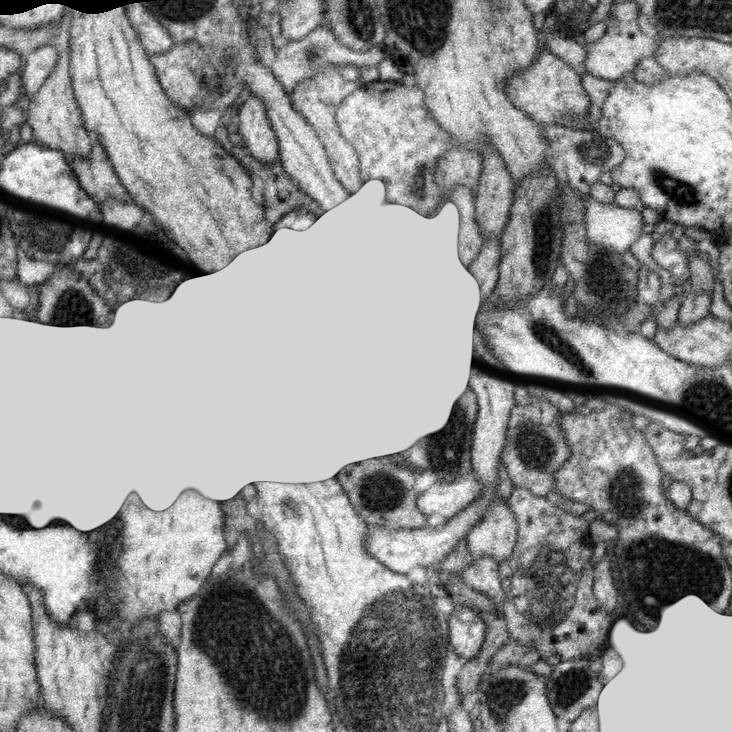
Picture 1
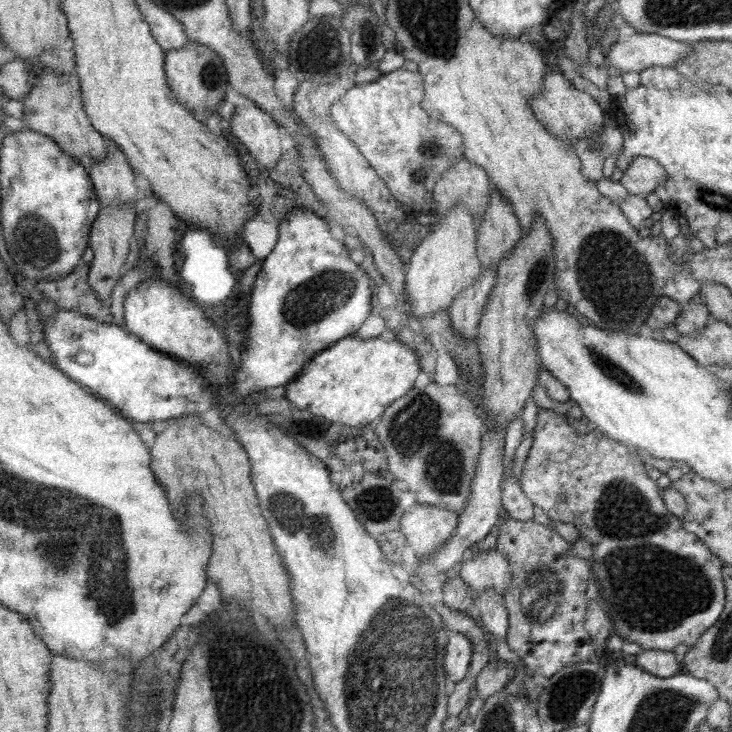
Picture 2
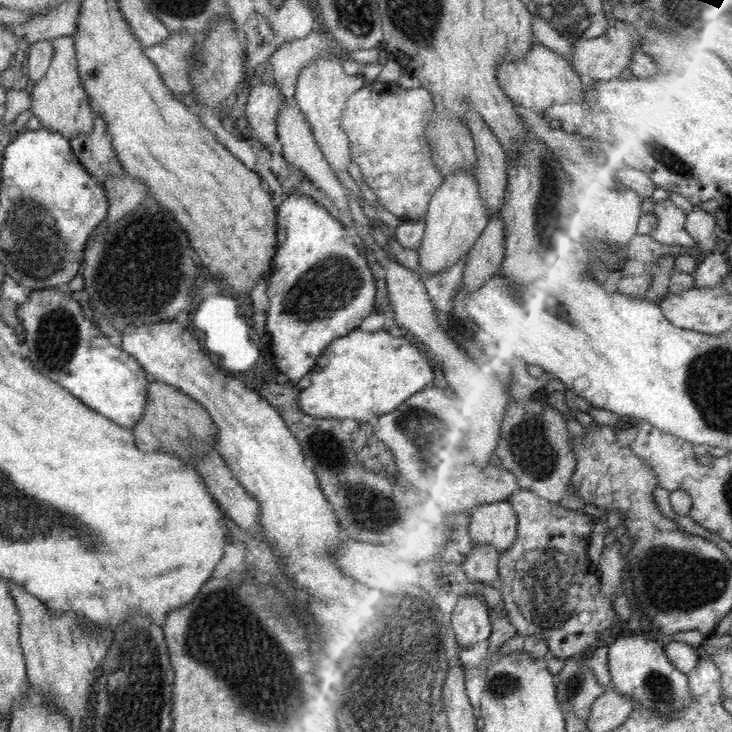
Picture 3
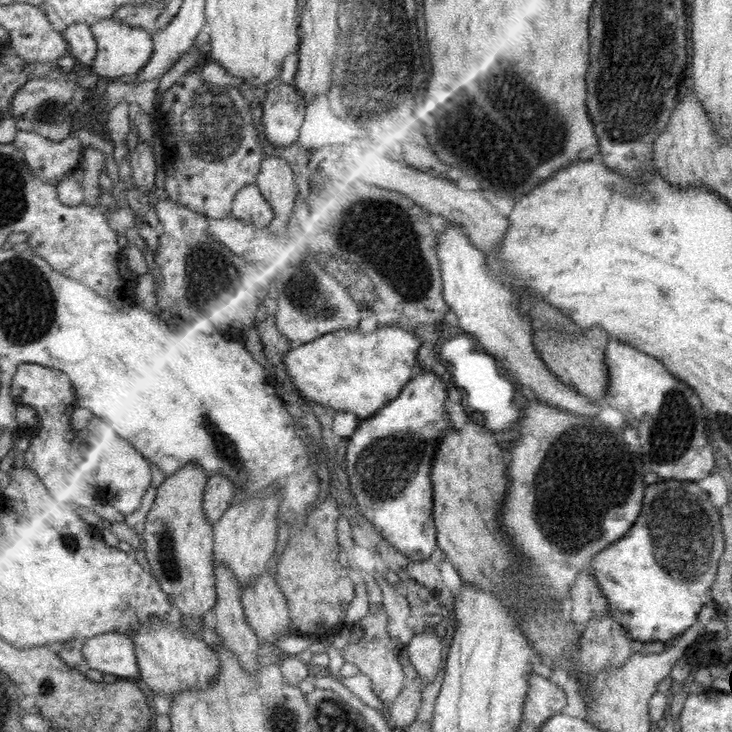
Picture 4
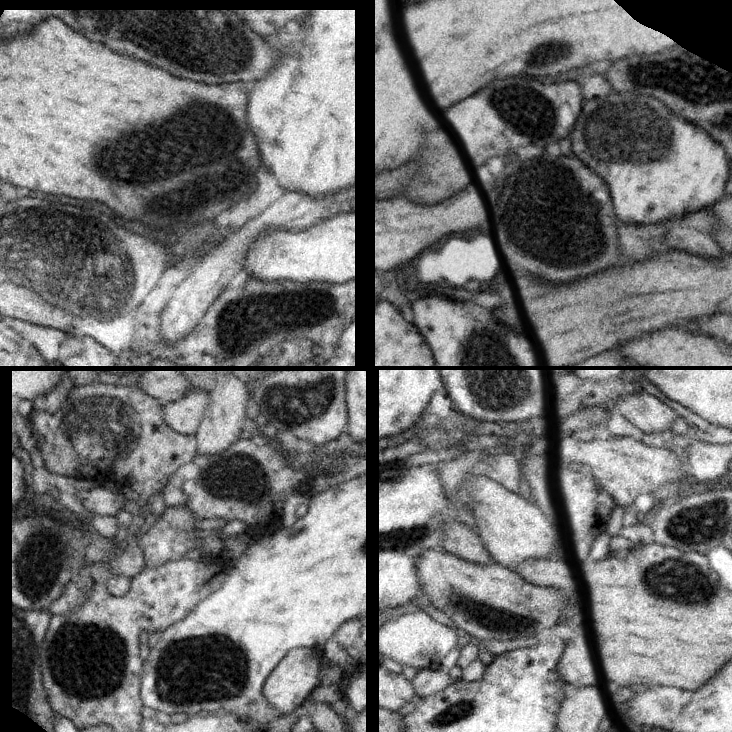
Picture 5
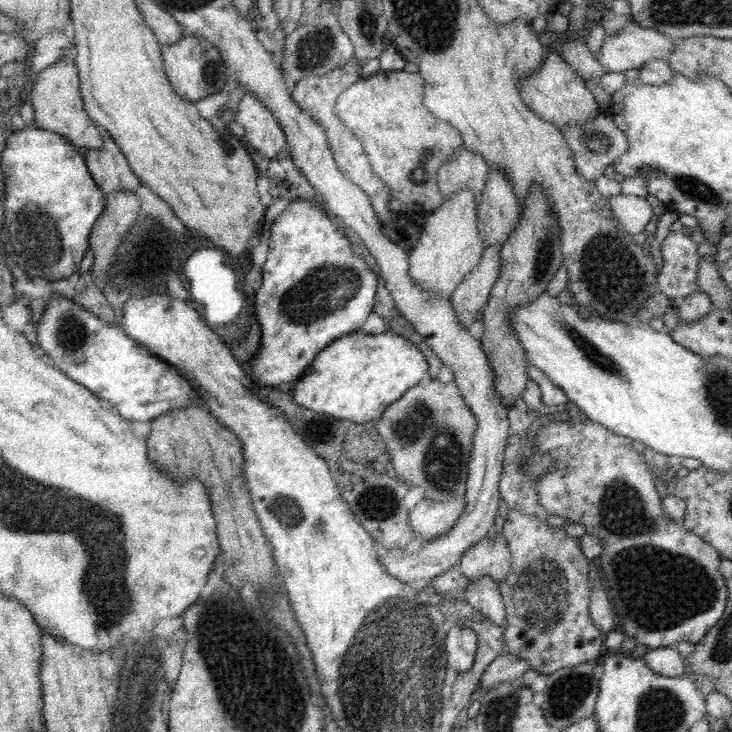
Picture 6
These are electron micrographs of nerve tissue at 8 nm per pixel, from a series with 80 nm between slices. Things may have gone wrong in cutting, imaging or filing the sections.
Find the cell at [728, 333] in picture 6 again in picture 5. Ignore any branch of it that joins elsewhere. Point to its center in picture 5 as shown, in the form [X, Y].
[292, 679]

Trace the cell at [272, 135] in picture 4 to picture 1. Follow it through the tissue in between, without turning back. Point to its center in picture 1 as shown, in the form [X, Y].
[467, 634]

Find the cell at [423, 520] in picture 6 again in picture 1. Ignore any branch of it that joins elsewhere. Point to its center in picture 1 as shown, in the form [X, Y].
[449, 500]

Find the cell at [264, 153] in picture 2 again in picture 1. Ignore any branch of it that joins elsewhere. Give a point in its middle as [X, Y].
[255, 131]

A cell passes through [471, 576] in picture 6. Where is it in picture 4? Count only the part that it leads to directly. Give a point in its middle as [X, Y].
[249, 203]

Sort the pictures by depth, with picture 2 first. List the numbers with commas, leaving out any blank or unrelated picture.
2, 6, 1, 3, 5, 4

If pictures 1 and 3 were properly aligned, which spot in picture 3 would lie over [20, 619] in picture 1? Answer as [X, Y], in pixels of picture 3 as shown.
[14, 631]

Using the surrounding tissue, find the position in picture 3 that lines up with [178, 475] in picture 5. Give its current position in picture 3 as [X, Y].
[555, 496]

